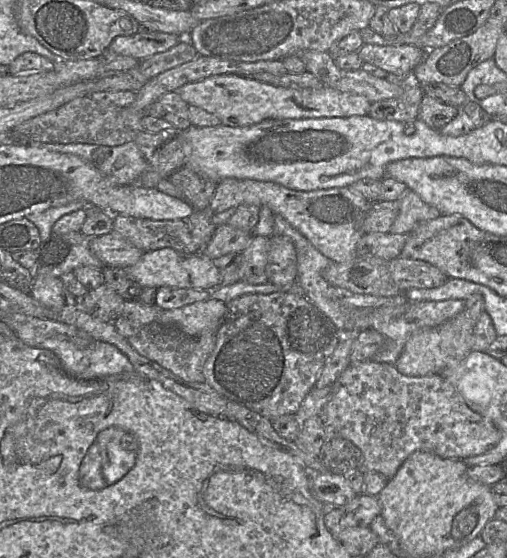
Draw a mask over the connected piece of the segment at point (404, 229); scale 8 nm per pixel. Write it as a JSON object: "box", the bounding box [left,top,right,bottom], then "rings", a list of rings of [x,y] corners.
{"box":[389,190,442,234],"rings":[[[406,190],[397,201],[399,213],[389,231],[393,234],[409,234],[417,224],[442,215],[436,207],[423,201],[412,190]]]}

